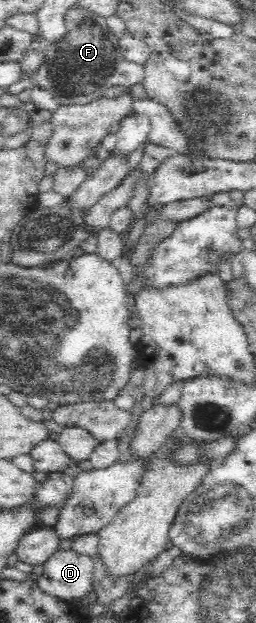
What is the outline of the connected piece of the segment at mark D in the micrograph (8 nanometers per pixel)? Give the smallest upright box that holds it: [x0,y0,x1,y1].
[37,549,96,603]

